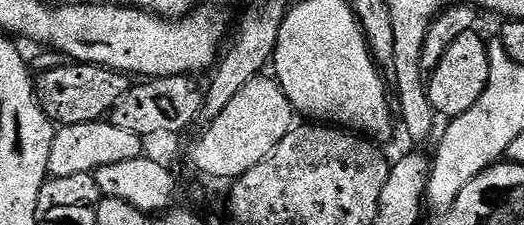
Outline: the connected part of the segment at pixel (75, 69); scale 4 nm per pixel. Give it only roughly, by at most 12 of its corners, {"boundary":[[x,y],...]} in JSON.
{"boundary":[[64,62],[36,76],[55,125],[109,117],[129,75]]}

